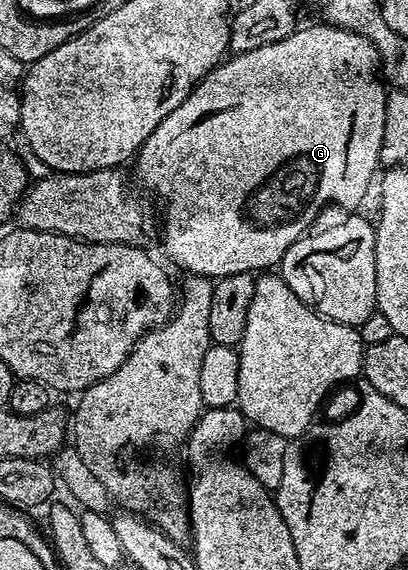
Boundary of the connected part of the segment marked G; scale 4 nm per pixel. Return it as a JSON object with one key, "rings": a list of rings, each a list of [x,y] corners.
{"rings":[[[318,22],[319,24],[311,24],[308,28],[303,26],[296,27],[294,32],[289,33],[285,38],[281,38],[277,42],[269,42],[265,46],[261,46],[257,50],[249,50],[248,52],[240,52],[232,55],[230,58],[224,59],[216,66],[204,80],[200,80],[198,84],[192,88],[190,94],[185,98],[185,102],[181,102],[181,106],[177,106],[177,110],[173,110],[173,114],[169,114],[165,118],[161,118],[161,122],[157,126],[157,130],[153,130],[153,134],[149,134],[149,138],[139,147],[137,155],[134,157],[135,176],[147,188],[155,191],[157,199],[163,203],[163,248],[167,251],[167,256],[175,264],[180,264],[187,274],[196,276],[206,276],[208,278],[218,278],[220,276],[228,276],[229,274],[241,274],[249,272],[252,274],[262,273],[264,270],[271,268],[282,261],[283,255],[289,250],[289,246],[293,246],[293,242],[297,242],[312,227],[311,223],[319,216],[319,211],[326,204],[340,204],[343,208],[351,208],[347,210],[355,210],[359,203],[367,196],[367,191],[371,188],[371,179],[380,171],[379,155],[381,154],[381,138],[385,134],[385,102],[387,101],[387,92],[381,83],[381,65],[379,63],[379,51],[371,45],[365,38],[361,38],[361,34],[353,34],[344,28],[334,28],[333,25],[326,22]]]}

